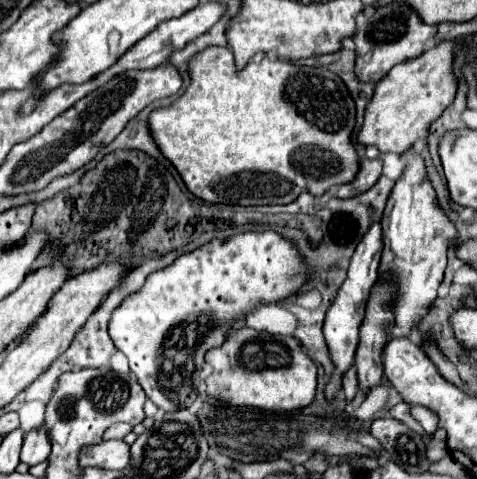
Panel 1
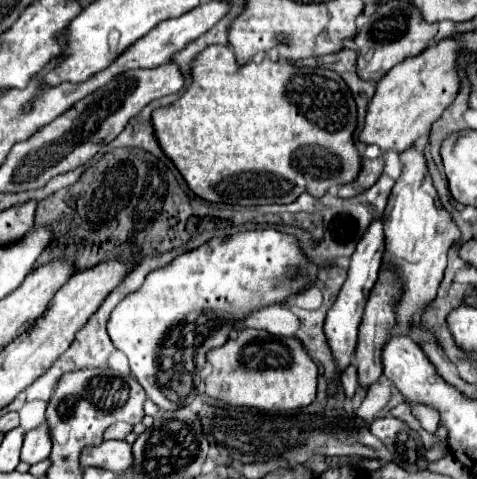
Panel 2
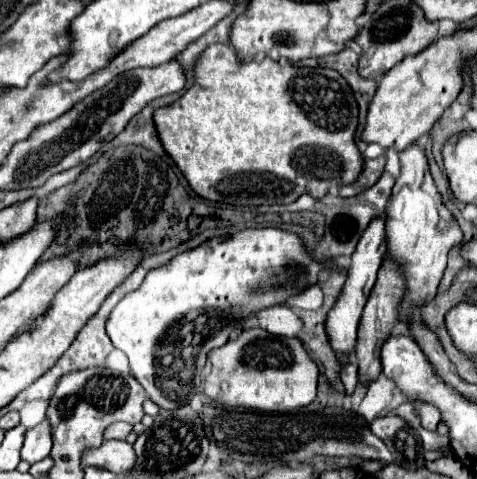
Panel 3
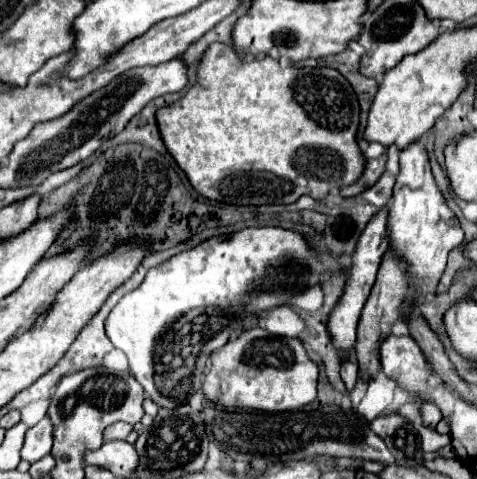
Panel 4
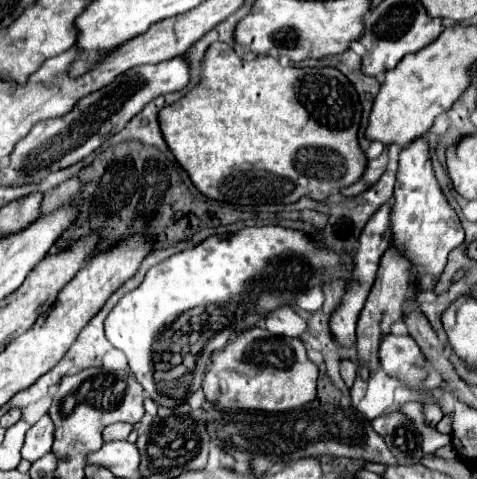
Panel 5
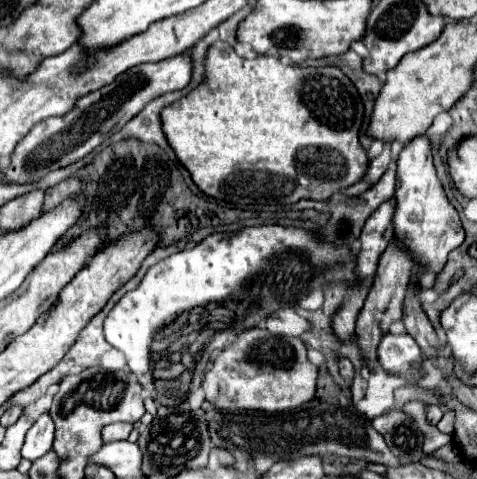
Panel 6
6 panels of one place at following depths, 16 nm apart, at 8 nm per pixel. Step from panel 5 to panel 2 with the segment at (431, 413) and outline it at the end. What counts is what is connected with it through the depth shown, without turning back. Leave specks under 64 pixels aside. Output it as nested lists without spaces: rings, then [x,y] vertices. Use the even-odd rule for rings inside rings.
[[[416,404],[416,406],[412,406],[412,414],[420,420],[420,424],[422,424],[422,428],[426,432],[436,432],[436,426],[438,426],[438,420],[440,420],[440,416],[438,416],[436,410],[432,410],[428,406]]]

